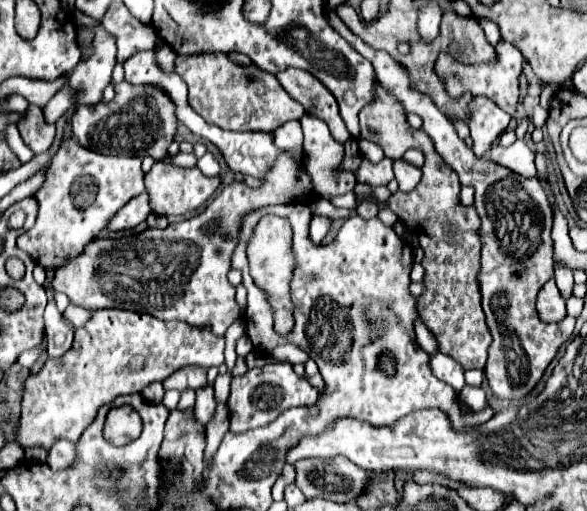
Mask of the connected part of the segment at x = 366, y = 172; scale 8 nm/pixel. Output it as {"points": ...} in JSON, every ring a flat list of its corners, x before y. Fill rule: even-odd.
{"points":[[387,157,381,163,377,163,377,165,373,165,367,159,363,159,363,163,359,167,359,181,367,181,373,187,387,185,393,179,391,165,393,165,393,161,387,159]]}

